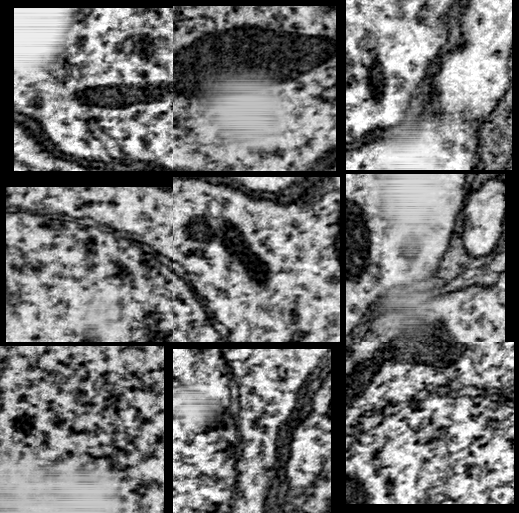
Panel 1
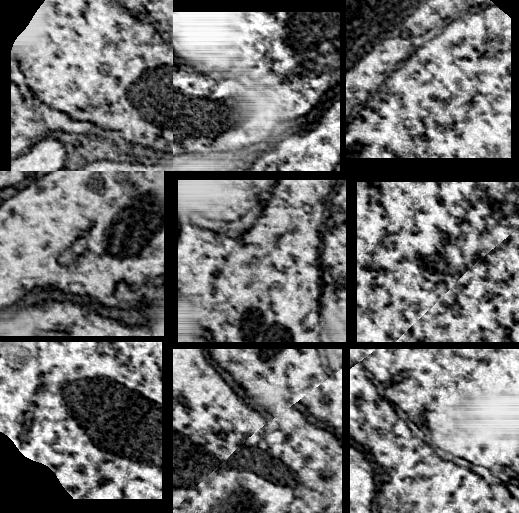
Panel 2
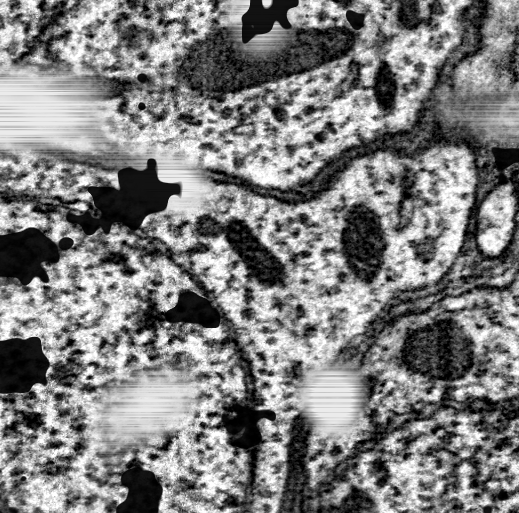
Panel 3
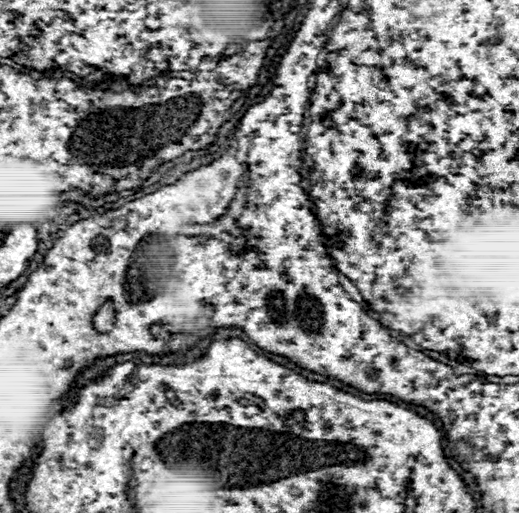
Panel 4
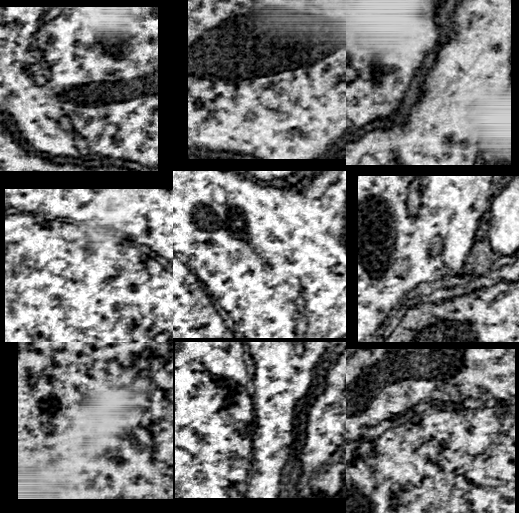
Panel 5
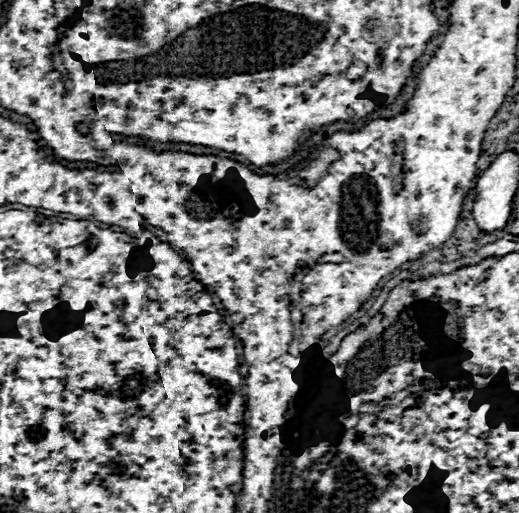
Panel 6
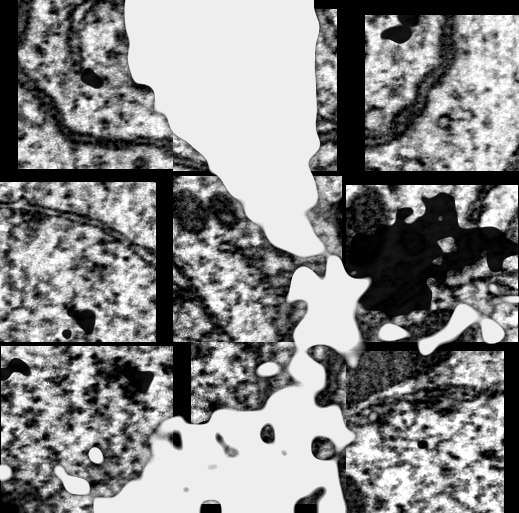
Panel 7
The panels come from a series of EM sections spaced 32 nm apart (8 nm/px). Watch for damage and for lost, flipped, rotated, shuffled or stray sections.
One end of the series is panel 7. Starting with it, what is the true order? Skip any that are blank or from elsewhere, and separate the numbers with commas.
7, 4, 2, 6, 5, 1, 3

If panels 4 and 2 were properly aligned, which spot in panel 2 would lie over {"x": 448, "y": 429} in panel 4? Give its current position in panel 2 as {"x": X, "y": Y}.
{"x": 383, "y": 484}

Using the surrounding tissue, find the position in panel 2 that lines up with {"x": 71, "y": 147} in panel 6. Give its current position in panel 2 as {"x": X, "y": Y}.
{"x": 358, "y": 465}

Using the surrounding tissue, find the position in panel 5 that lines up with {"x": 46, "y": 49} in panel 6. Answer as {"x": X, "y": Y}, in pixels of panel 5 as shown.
{"x": 27, "y": 41}

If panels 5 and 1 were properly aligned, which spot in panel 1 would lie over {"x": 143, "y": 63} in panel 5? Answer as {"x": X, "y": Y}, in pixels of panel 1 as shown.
{"x": 172, "y": 65}

